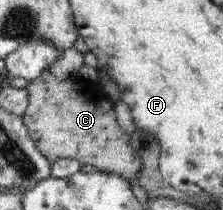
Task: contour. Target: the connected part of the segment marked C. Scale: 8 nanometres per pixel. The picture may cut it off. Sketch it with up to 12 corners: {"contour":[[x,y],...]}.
{"contour":[[50,66],[25,88],[29,136],[134,181],[142,160],[99,82]]}

